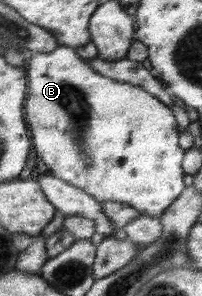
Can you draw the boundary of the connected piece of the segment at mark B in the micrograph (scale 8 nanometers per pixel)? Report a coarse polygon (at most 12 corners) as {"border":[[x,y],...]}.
{"border":[[77,48],[32,52],[49,172],[160,217],[182,195],[173,112]]}

